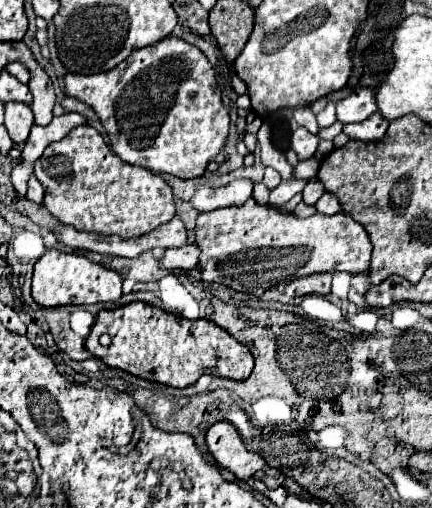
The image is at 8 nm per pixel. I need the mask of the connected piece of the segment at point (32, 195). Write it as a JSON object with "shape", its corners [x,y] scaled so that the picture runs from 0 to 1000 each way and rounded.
{"shape":[[[72,344],[67,352],[67,372],[63,372],[63,384],[58,384],[67,396],[81,396],[81,400],[95,400],[100,396],[100,368],[95,360],[86,356],[81,344]]]}

